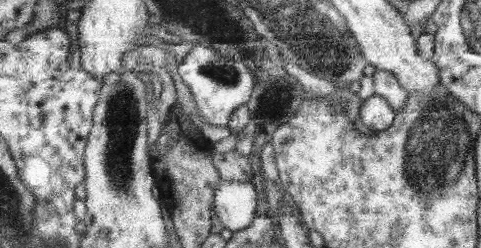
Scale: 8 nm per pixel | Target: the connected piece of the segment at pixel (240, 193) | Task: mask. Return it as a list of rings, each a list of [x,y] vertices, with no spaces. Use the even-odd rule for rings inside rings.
[[[221,179],[214,205],[215,215],[224,228],[242,231],[257,217],[258,194],[250,182]]]

